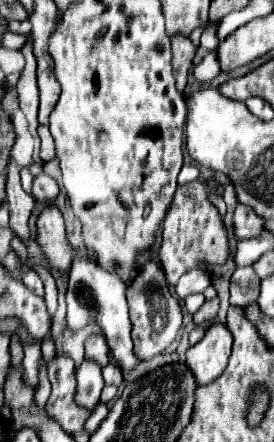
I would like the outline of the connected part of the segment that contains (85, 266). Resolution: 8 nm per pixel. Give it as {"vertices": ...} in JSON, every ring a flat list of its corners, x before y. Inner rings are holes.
{"vertices":[[89,254,85,258,75,258,69,276,69,290,67,290,67,324,71,330,79,330,85,324,97,324,103,330,115,360,125,370,131,370,139,364,139,360,133,356,131,320,127,312,125,290,127,286,121,282,121,278,117,274,103,270,99,264,91,260]]}

